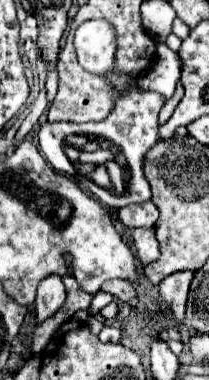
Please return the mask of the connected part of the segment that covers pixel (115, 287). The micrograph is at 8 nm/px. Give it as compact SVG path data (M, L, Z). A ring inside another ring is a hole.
M109 280L109 282L103 284L101 290L103 290L103 292L109 292L109 294L113 294L113 296L117 296L117 298L121 298L123 302L129 302L131 298L137 296L135 288L133 288L127 280Z

